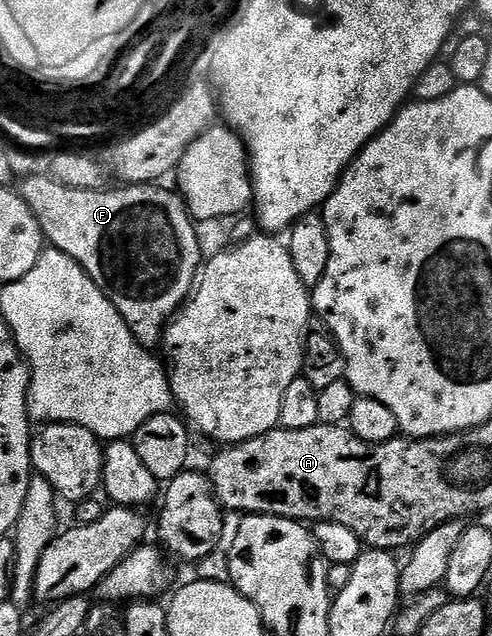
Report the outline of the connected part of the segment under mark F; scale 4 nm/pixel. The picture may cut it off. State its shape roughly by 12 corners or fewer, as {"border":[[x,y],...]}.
{"border":[[159,184],[17,193],[44,239],[160,345],[201,273],[186,201]]}

